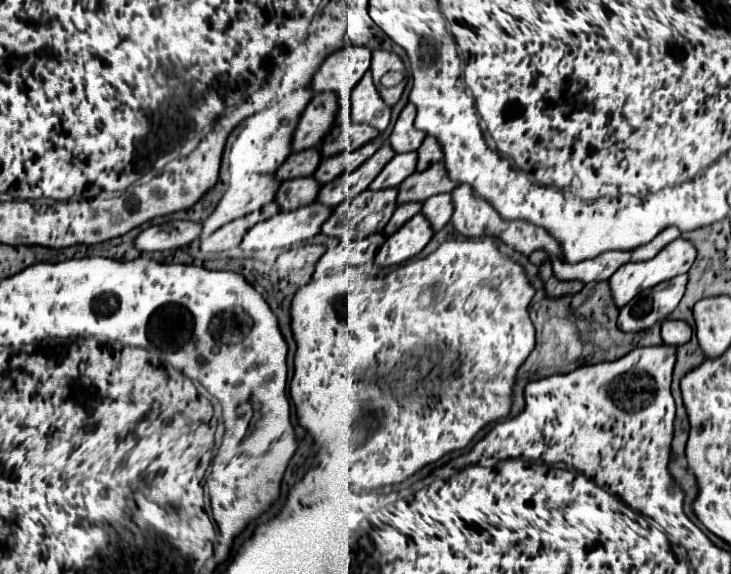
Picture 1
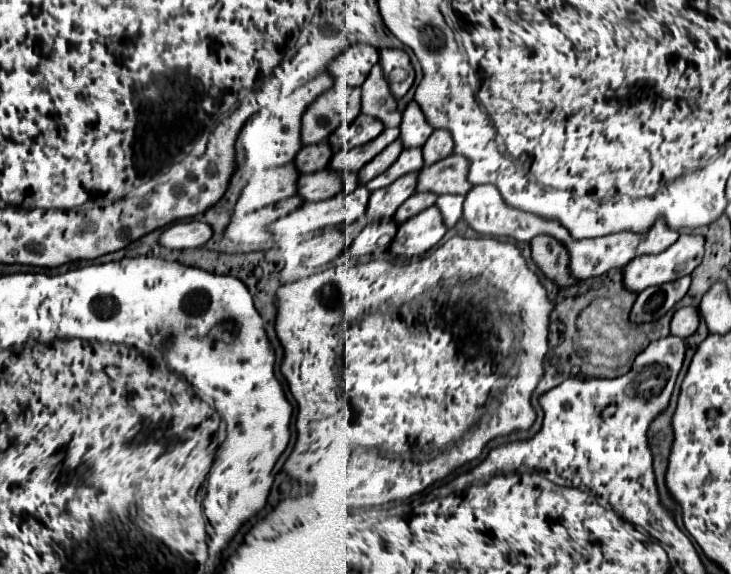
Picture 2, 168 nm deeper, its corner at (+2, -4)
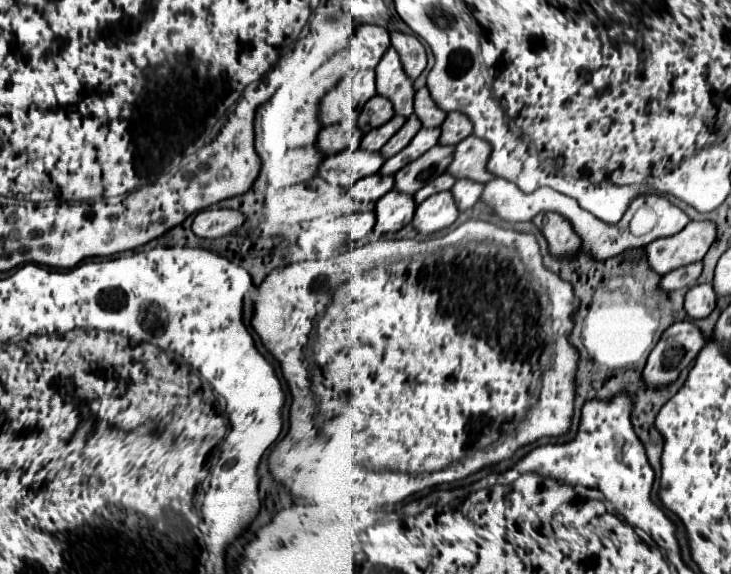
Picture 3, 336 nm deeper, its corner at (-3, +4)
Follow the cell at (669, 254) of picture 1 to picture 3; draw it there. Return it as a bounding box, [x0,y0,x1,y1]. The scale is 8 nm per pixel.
[645,221,715,275]

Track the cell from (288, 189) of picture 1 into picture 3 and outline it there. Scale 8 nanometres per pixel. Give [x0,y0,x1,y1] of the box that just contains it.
[317,149,383,187]

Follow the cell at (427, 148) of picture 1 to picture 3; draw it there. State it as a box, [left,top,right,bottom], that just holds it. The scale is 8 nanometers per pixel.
[439,113,473,145]

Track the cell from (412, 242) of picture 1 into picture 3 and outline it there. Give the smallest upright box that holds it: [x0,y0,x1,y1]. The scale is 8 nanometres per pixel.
[411,191,459,235]

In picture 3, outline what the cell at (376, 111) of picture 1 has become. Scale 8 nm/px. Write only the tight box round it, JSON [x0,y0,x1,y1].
[377,47,413,117]

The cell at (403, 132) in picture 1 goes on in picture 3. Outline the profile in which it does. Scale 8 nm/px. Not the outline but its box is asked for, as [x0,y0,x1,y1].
[415,87,445,127]

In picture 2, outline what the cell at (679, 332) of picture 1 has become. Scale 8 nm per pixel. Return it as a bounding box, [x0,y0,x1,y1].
[670,307,700,337]

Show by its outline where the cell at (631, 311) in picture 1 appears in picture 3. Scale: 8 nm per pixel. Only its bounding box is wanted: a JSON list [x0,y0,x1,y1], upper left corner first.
[659,263,701,293]

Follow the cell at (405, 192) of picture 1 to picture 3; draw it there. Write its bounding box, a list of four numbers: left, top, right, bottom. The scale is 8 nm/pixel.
[447,135,493,183]

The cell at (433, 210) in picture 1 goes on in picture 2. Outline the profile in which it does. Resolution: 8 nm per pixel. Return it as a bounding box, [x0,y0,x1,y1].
[436,195,464,227]

